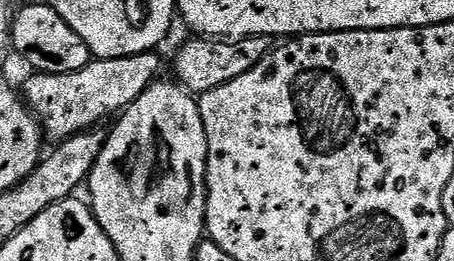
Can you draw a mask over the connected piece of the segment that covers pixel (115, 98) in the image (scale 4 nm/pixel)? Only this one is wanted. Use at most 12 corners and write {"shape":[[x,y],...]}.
{"shape":[[159,54],[29,74],[43,134],[63,141],[119,116],[157,78]]}

